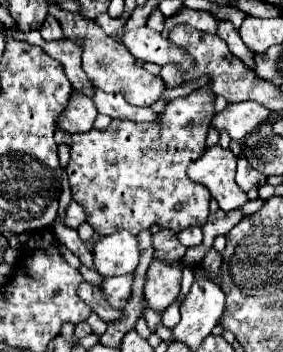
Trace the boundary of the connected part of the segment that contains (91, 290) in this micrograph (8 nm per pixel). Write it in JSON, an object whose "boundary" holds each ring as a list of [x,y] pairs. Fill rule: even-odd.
{"boundary":[[[81,283],[79,287],[77,287],[77,295],[93,309],[93,313],[97,313],[103,321],[117,321],[117,319],[121,319],[123,317],[123,313],[121,311],[117,311],[117,309],[113,309],[113,307],[109,307],[109,303],[105,301],[105,297],[103,297],[103,293],[99,291],[99,287],[97,285],[91,285],[91,283]]]}

